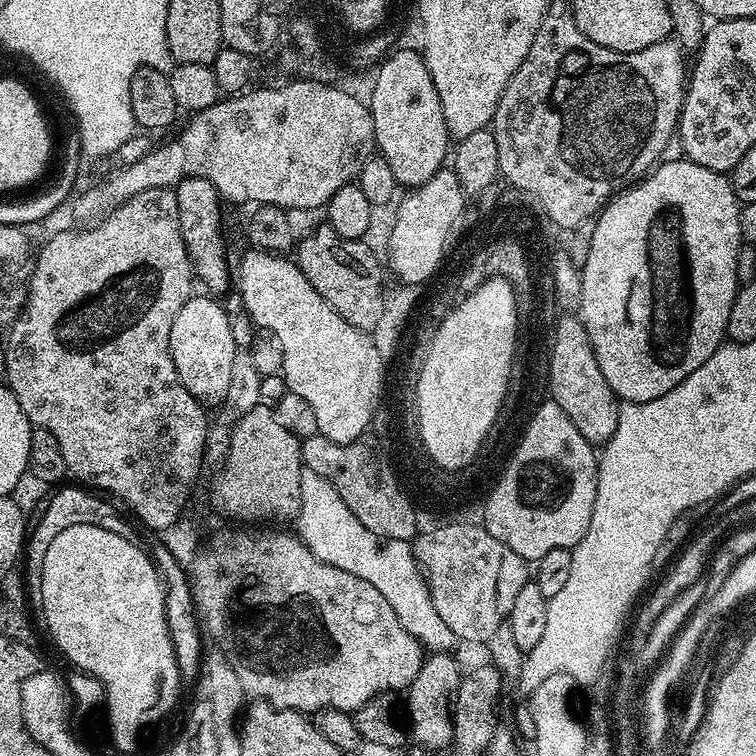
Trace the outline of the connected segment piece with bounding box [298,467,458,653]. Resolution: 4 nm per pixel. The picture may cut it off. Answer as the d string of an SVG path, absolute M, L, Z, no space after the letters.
M306 467L302 470L302 506L298 523L300 523L298 535L301 542L319 560L330 566L338 566L338 570L346 570L346 574L354 574L354 578L362 578L366 582L370 582L370 586L374 586L374 590L378 590L378 594L382 594L382 598L386 598L386 602L390 602L390 606L394 606L394 614L398 614L398 622L402 622L402 626L406 626L409 634L424 645L429 653L451 653L452 647L457 646L458 639L451 632L450 627L443 622L438 610L435 609L428 581L416 560L413 545L406 540L381 540L379 536L370 534L370 530L366 530L366 526L362 526L362 522L358 522L358 518L354 518L354 514L350 514L350 506L346 506L346 502L342 502L342 494L338 494L338 490L334 490L332 483L322 474L314 474L314 470Z

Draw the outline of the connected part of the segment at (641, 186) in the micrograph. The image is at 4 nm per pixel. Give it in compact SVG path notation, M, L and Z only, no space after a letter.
M665 159L659 166L653 167L643 179L623 189L604 205L602 211L595 217L596 229L592 235L583 271L580 273L582 302L578 315L590 334L592 349L598 358L598 370L602 370L602 378L610 382L610 390L614 390L617 398L629 404L662 398L666 390L674 390L678 382L690 378L690 374L694 374L694 370L698 370L698 366L702 366L702 362L706 362L706 358L710 358L714 350L718 350L721 344L725 343L726 322L730 318L730 306L734 302L734 294L738 287L736 263L744 235L740 225L742 205L732 188L731 179L725 173L706 170L706 166L698 166L693 160L679 159Z

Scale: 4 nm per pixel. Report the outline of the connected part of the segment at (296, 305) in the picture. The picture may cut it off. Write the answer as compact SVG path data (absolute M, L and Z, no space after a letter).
M249 250L240 260L240 300L248 311L248 316L260 328L276 335L280 343L280 364L284 367L284 380L288 388L301 400L308 404L312 416L316 419L315 431L319 435L339 440L351 439L372 411L376 401L376 392L380 379L384 377L385 365L379 362L372 345L364 336L352 331L342 318L328 303L310 286L306 274L302 274L295 259L284 254L261 250Z

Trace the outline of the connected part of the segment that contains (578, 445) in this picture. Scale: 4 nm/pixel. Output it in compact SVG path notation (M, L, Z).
M549 402L532 423L501 487L483 501L482 525L527 562L540 560L550 550L575 548L594 518L597 467L597 449L578 434L578 426L566 418L562 406Z

